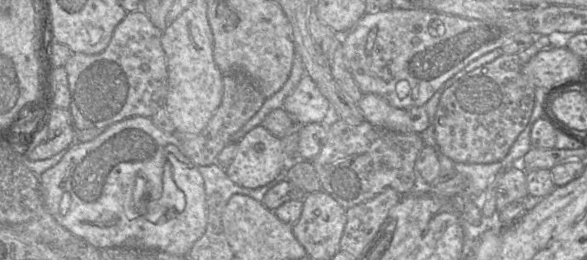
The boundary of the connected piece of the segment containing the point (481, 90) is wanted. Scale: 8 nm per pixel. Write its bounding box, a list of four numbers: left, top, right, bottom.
[433,36,549,163]

